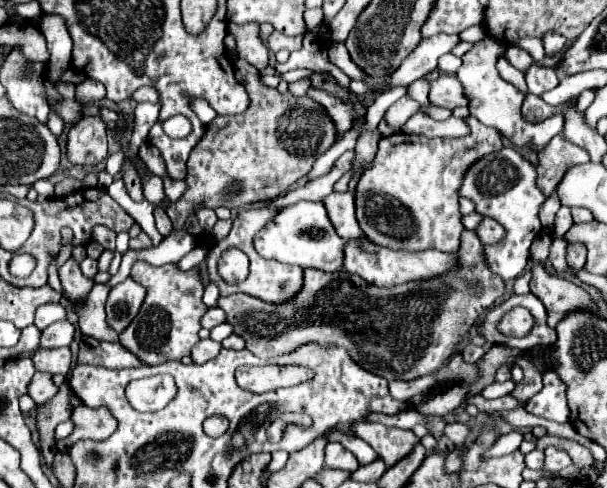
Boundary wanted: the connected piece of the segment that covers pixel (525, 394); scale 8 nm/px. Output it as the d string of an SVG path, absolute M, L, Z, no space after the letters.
M521 355L516 358L516 364L522 366L524 378L516 384L512 396L514 396L516 400L520 400L520 402L526 402L526 400L530 400L536 392L542 390L542 374L538 372L537 367L534 366L532 362L529 362L529 360Z

